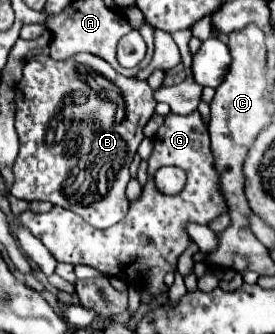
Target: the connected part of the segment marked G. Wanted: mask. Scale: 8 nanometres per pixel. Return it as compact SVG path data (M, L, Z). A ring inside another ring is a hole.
M199 112L189 116L167 114L165 124L155 136L155 148L149 158L149 180L141 198L131 204L125 220L106 230L99 230L81 220L81 216L67 214L65 208L53 206L45 214L27 210L21 214L21 222L49 248L57 262L85 264L97 268L103 274L129 282L143 282L149 276L149 284L143 286L141 294L141 300L147 302L151 296L167 290L163 276L175 270L179 254L189 244L185 222L207 224L211 218L227 210L225 200L217 190L217 178L219 176L213 168L213 156L209 150L209 134L201 122ZM163 166L177 166L187 172L187 184L181 194L167 196L157 190L155 172Z

